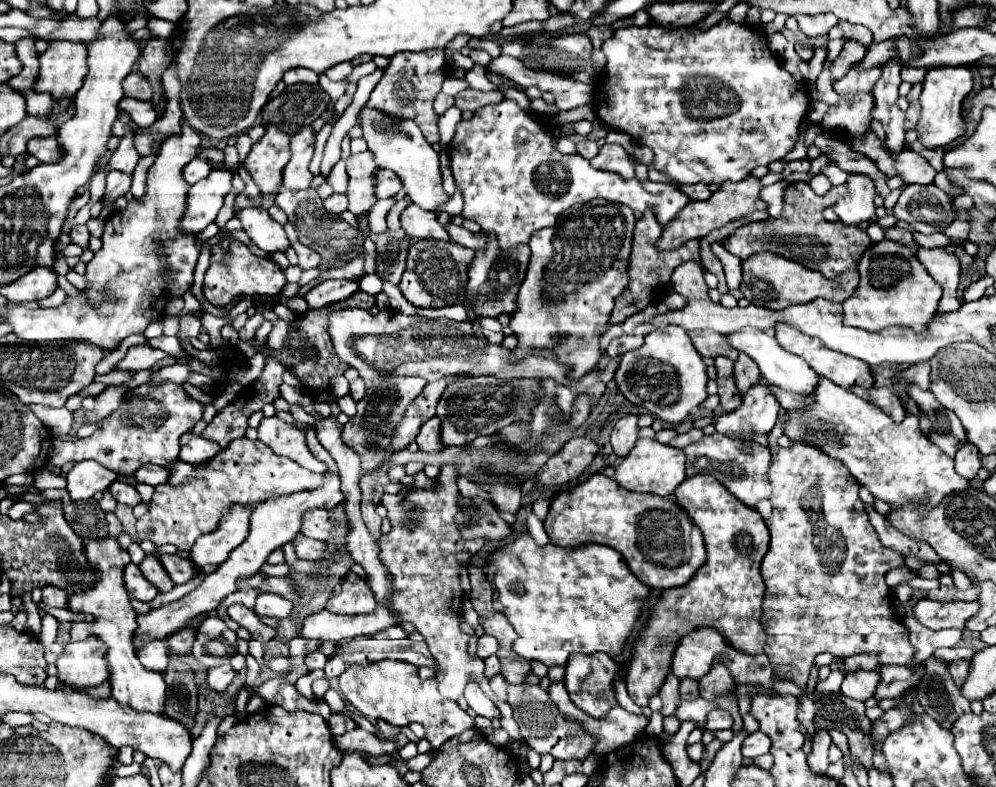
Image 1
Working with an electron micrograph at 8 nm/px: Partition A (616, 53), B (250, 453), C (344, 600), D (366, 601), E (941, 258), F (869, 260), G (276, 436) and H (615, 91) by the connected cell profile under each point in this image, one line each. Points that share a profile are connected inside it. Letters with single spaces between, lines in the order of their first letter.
A H
B
C D
E
F
G

